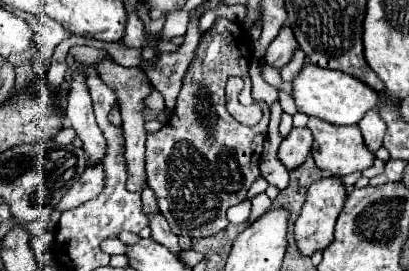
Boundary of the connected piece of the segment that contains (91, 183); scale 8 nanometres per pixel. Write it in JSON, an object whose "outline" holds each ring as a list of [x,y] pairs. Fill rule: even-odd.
{"outline":[[[101,164],[101,168],[89,166],[89,168],[81,174],[79,182],[73,184],[73,186],[69,188],[69,192],[61,198],[61,202],[57,204],[57,208],[59,208],[59,210],[71,210],[71,208],[75,208],[75,206],[91,200],[93,196],[99,196],[101,188],[105,186],[105,176],[103,176],[103,174],[105,174],[105,172],[103,172],[103,164]]]}

